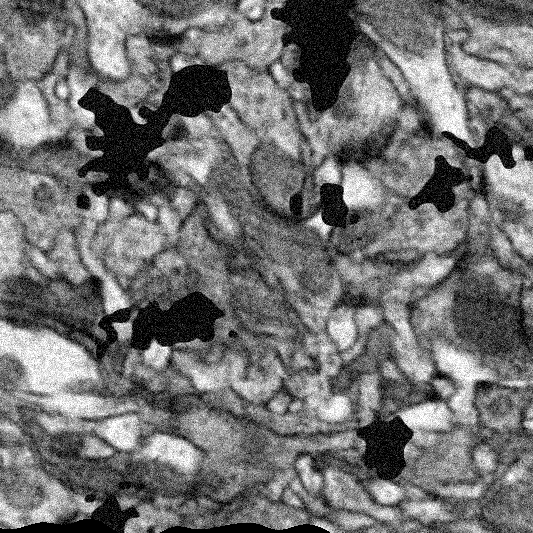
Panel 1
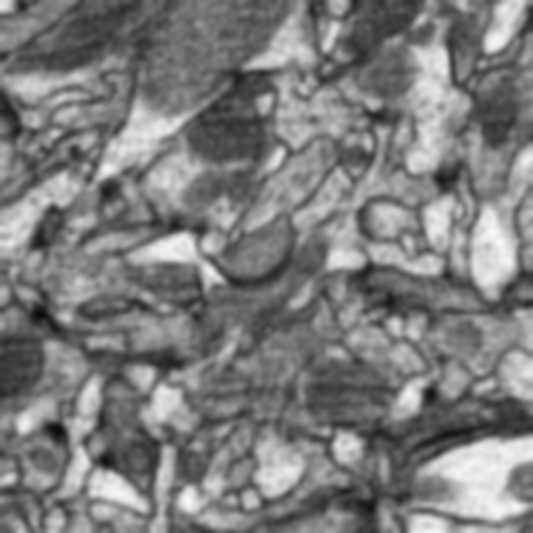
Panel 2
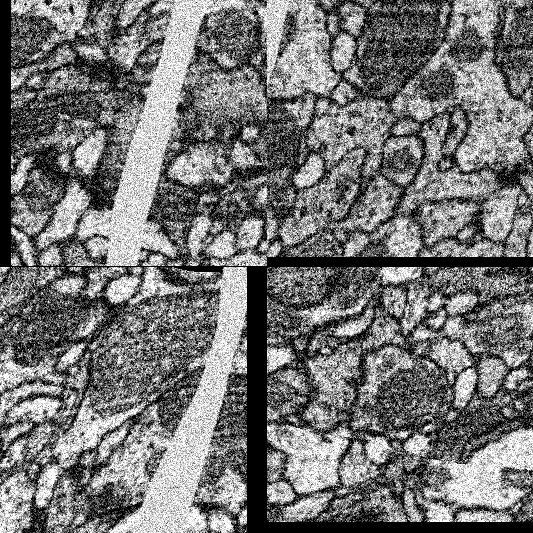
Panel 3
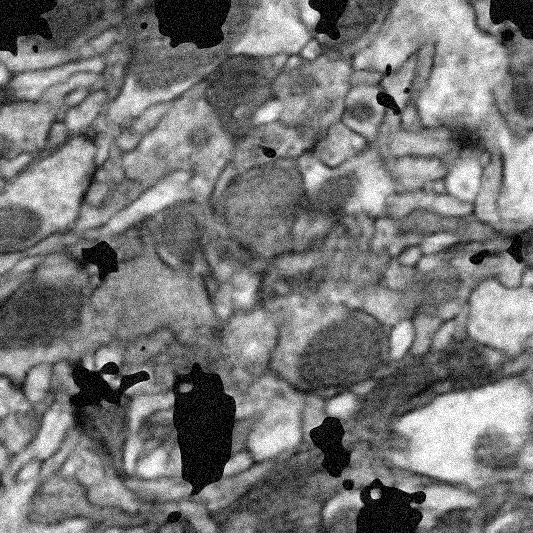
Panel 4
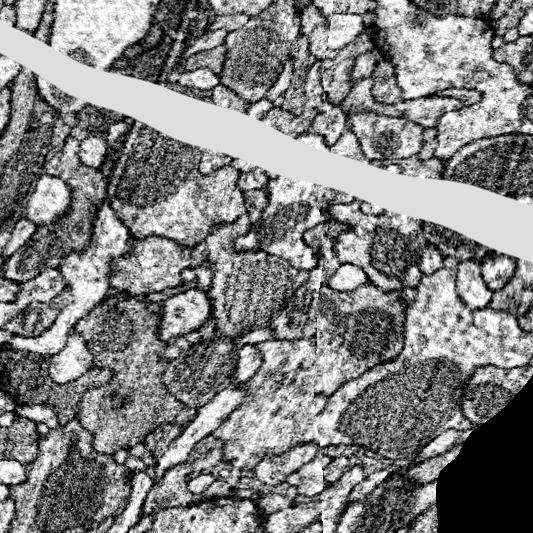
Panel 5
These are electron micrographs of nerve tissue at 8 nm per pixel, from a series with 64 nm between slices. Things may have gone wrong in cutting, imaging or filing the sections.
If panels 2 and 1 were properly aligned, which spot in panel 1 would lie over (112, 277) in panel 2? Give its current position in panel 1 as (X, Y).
(405, 226)

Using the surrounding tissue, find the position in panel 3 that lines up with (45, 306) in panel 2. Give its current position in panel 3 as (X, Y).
(107, 60)

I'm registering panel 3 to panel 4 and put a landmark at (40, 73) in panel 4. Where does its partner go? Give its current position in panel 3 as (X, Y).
(0, 397)

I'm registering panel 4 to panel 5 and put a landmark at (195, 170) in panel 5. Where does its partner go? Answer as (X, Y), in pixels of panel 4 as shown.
(346, 312)

